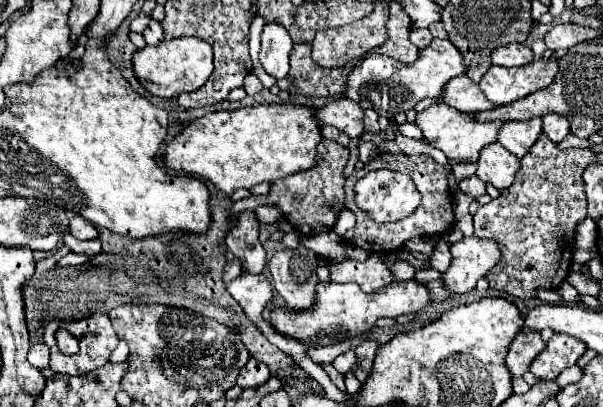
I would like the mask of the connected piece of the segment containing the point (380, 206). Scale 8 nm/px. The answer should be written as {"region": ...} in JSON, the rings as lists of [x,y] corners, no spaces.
{"region":[[[370,171],[368,175],[364,175],[356,187],[354,187],[354,199],[356,205],[374,221],[378,223],[392,223],[398,219],[408,217],[410,213],[414,213],[414,209],[420,203],[420,193],[414,185],[414,181],[398,171]]]}

